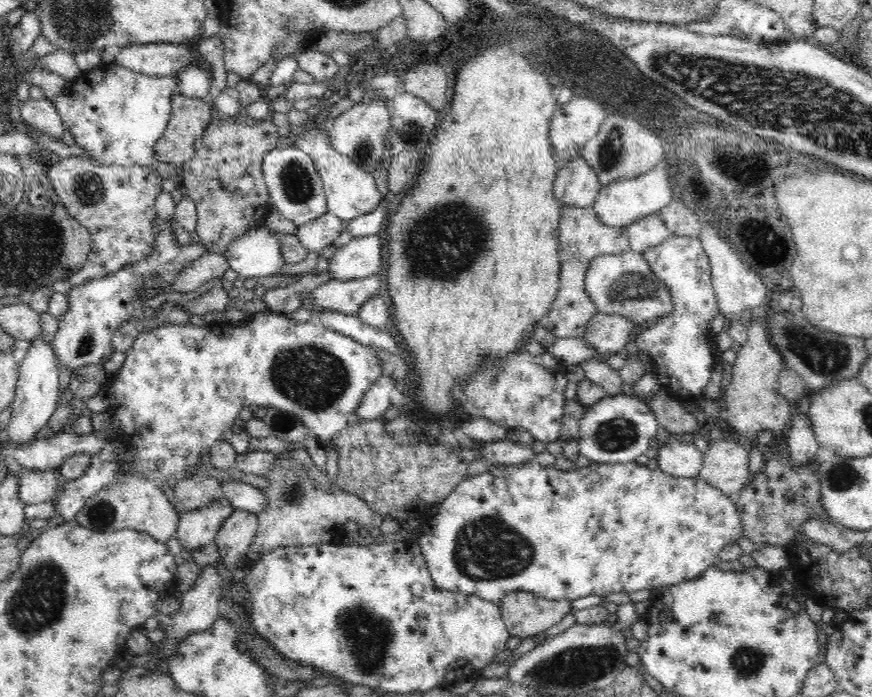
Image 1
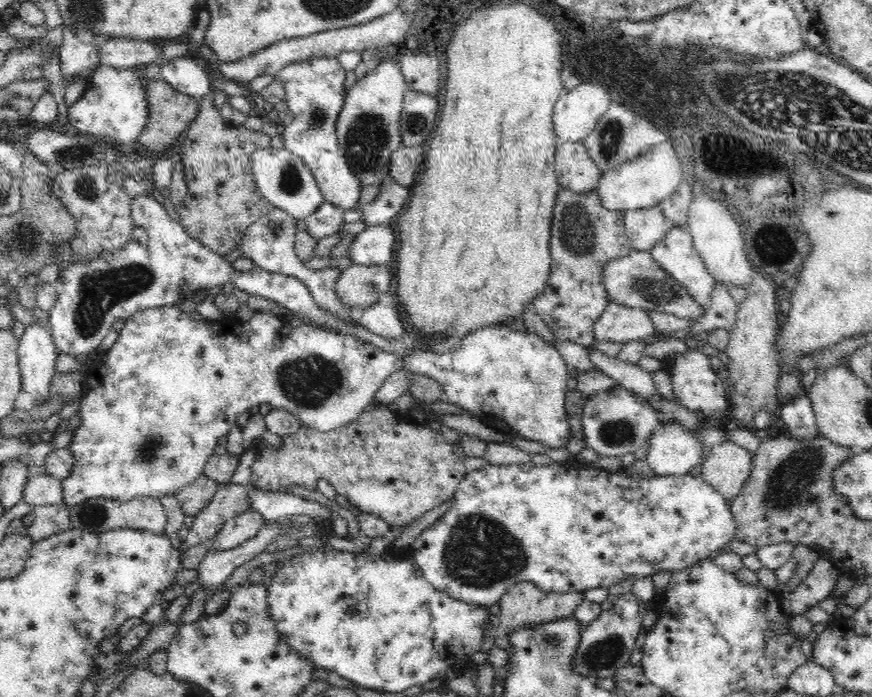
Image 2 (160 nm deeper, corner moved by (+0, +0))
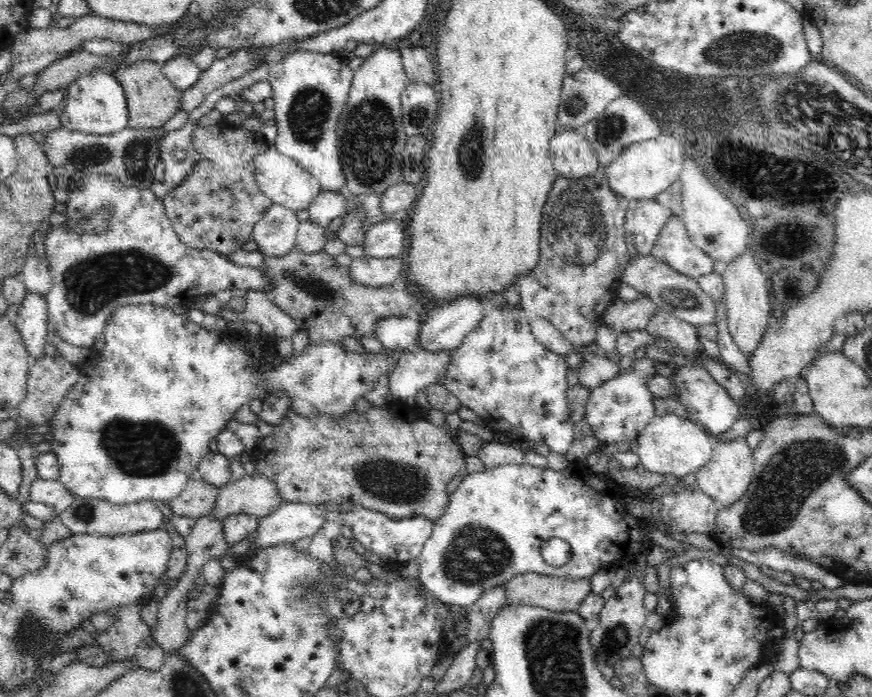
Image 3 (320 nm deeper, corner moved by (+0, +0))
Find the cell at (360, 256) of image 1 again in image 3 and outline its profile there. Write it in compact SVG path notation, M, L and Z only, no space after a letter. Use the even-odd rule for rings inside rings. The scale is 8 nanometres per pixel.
M386 219L370 225L363 248L374 258L399 257L406 248L406 230L403 220Z

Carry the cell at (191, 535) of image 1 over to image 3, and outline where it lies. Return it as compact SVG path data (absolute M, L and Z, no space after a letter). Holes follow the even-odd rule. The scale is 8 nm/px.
M254 472L241 480L219 488L219 496L209 513L223 521L231 514L246 513L258 517L272 514L284 501L272 479Z

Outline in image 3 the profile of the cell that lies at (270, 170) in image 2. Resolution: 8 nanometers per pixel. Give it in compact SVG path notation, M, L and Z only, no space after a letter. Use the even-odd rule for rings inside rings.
M267 149L254 156L252 166L254 167L254 178L264 195L273 203L281 204L290 210L297 212L308 208L322 190L319 180L315 176L304 170L293 158L280 154L276 149Z

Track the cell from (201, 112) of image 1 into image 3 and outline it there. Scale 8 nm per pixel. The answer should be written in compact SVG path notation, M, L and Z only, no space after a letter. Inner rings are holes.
M141 60L117 68L113 73L123 86L129 114L129 125L135 129L162 127L179 110L181 91L163 73L161 64Z

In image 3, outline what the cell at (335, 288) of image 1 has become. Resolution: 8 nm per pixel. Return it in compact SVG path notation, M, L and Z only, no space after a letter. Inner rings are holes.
M364 256L353 260L349 268L352 279L361 286L384 288L390 286L402 276L404 260L397 257L374 258Z

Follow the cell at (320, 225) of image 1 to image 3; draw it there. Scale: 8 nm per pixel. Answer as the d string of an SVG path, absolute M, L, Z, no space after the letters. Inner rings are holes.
M322 189L319 195L309 204L310 221L320 224L325 230L332 220L346 212L346 196L340 191Z

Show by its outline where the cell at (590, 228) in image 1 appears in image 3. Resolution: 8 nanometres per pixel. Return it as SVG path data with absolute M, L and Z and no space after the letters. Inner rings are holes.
M602 167L595 175L584 177L583 179L573 179L559 176L552 184L552 190L548 193L547 201L542 213L541 236L540 236L540 260L538 264L529 273L522 273L518 278L517 288L520 292L521 306L526 310L529 316L542 317L552 323L562 336L569 340L573 346L594 345L596 338L596 329L603 323L602 318L606 314L606 309L614 301L619 299L618 289L621 286L621 278L624 275L624 269L628 266L631 257L628 255L628 244L625 238L625 217L629 207L628 199L622 195L616 194L608 186L606 175Z

